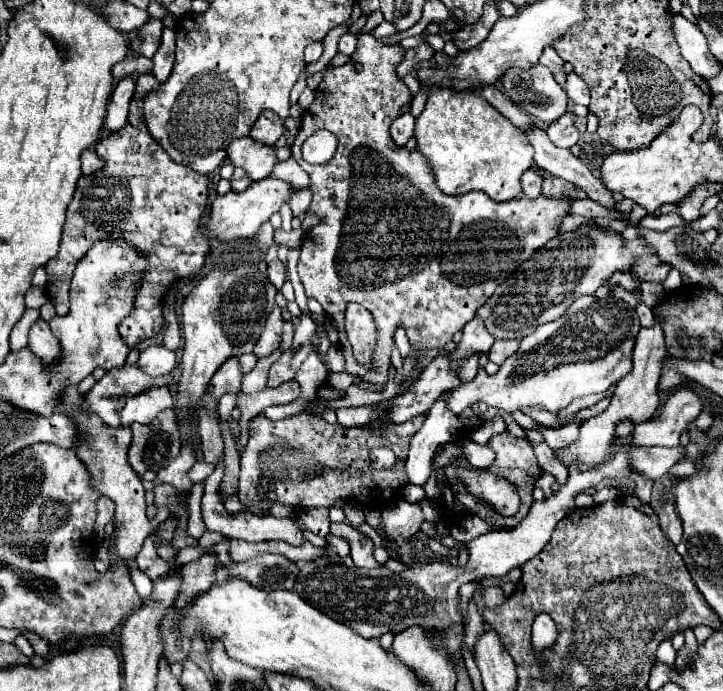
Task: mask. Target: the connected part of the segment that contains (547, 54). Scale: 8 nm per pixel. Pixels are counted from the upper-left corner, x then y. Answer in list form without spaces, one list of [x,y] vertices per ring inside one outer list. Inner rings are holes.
[[[546,47],[542,57],[540,57],[540,63],[546,65],[552,73],[554,73],[554,79],[564,87],[564,81],[566,81],[566,73],[564,73],[564,61],[558,57],[558,53],[552,49],[552,47]]]

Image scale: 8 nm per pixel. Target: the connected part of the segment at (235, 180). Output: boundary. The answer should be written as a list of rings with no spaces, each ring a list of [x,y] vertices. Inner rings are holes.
[[[236,169],[230,183],[232,183],[232,191],[246,191],[252,181],[246,177],[246,173],[242,169]]]

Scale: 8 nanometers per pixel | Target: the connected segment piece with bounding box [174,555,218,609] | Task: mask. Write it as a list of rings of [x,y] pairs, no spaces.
[[[204,555],[198,561],[186,563],[176,571],[182,585],[180,585],[178,599],[174,601],[174,609],[184,609],[194,597],[198,597],[198,593],[204,593],[214,585],[216,565],[218,561],[214,555]]]

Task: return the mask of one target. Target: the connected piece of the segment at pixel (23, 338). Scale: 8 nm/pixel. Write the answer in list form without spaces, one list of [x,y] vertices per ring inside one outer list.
[[[26,311],[24,315],[22,315],[22,319],[14,325],[14,329],[12,329],[12,333],[10,333],[10,349],[12,351],[20,351],[20,349],[24,349],[26,347],[26,343],[28,343],[28,331],[30,331],[30,327],[32,327],[32,323],[38,319],[38,311]]]

